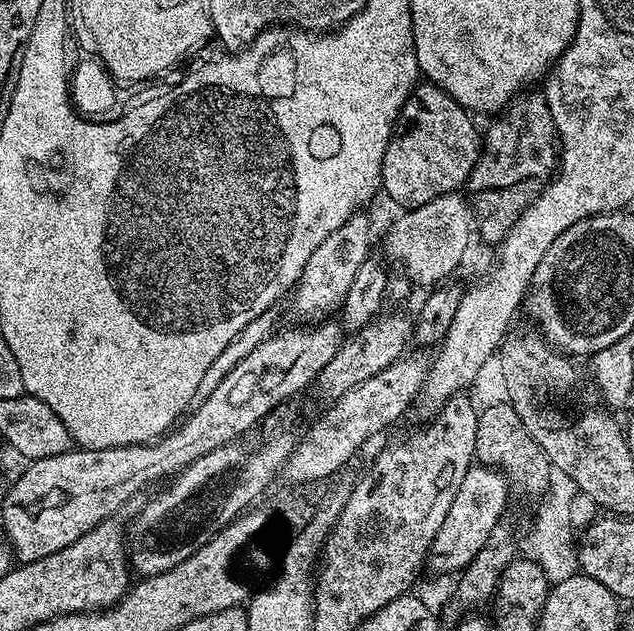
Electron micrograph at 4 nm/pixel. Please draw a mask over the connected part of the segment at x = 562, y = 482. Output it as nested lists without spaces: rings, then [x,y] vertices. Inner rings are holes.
[[[565,477],[554,478],[550,482],[549,495],[552,495],[537,511],[537,517],[531,531],[522,538],[519,549],[522,556],[533,560],[545,573],[550,584],[557,584],[578,574],[577,536],[586,527],[575,523],[571,513],[583,511],[583,495],[575,483]]]

